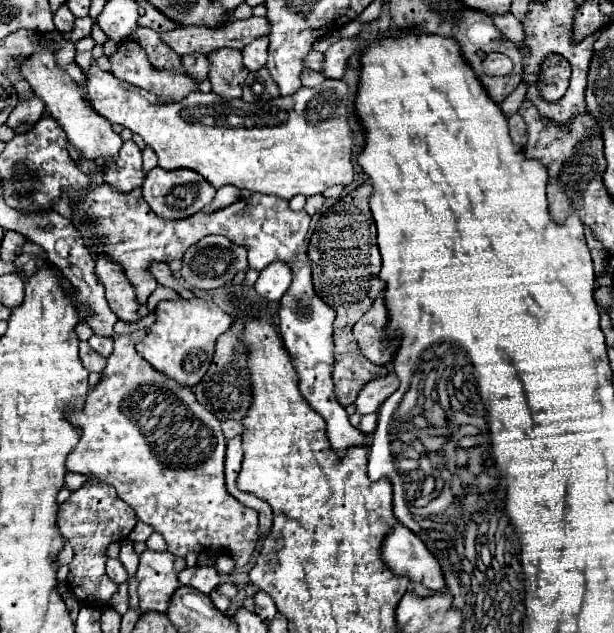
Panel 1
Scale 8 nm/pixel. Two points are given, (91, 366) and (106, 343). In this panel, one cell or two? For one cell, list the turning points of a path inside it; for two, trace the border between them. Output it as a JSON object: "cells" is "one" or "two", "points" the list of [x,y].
{"cells":"two","points":[[88,341],[88,344],[92,347],[92,350],[95,353],[97,353],[97,355],[100,355],[101,357],[107,359]]}

